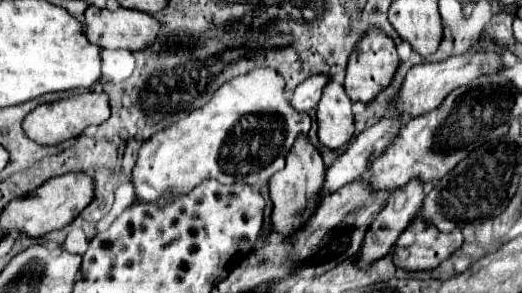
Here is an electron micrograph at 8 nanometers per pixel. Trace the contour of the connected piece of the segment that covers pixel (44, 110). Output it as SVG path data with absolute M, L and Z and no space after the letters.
M84 92L68 98L60 98L52 104L40 104L36 110L32 110L26 120L24 120L24 132L40 144L60 144L64 140L76 138L84 132L86 126L92 124L102 124L110 116L110 106L108 106L108 96L102 92Z

